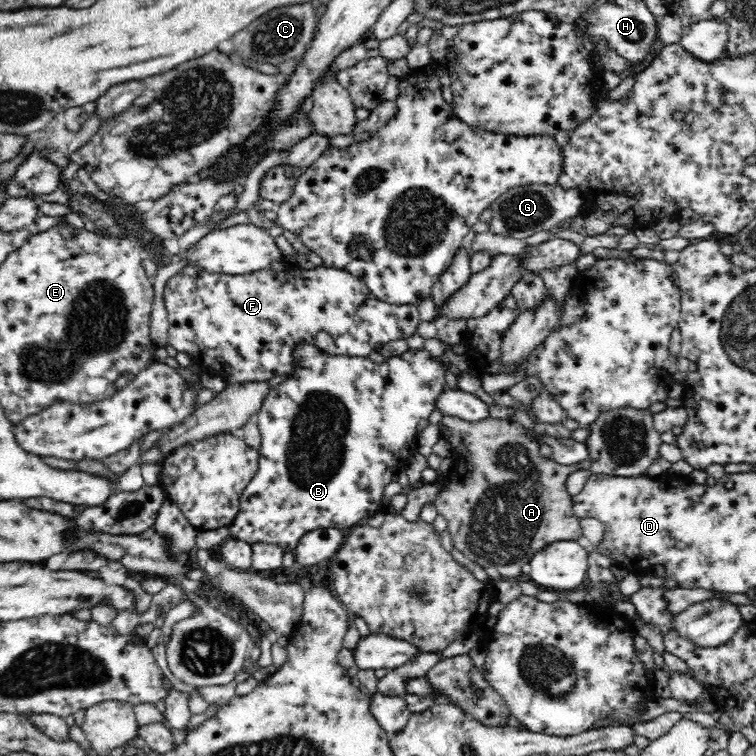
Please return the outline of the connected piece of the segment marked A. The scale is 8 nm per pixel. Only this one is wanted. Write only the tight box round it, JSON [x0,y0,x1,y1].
[434,415,591,578]

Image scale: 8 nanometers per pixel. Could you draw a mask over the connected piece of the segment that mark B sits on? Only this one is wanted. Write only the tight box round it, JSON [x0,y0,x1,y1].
[228,346,452,551]

